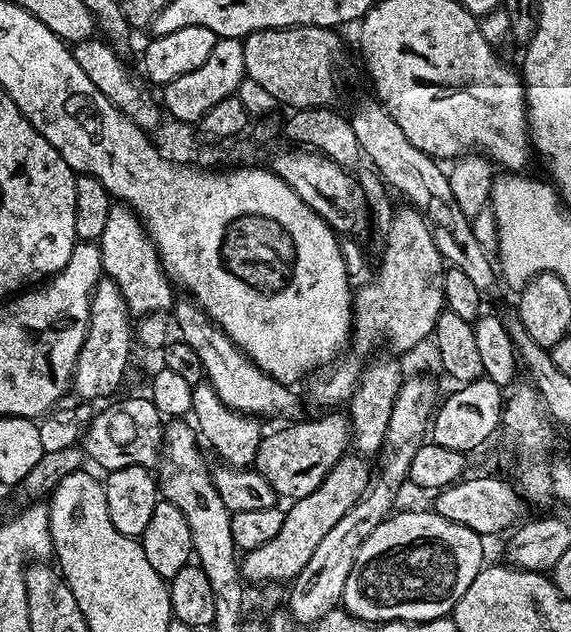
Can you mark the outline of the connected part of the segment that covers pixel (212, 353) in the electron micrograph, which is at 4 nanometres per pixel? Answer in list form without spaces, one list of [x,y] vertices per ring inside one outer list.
[[[190,299],[176,300],[173,306],[173,314],[175,313],[175,321],[179,324],[178,336],[189,347],[193,347],[193,351],[197,351],[197,356],[201,358],[201,367],[205,374],[206,382],[210,383],[213,391],[216,392],[217,398],[225,407],[235,409],[239,413],[247,414],[247,416],[258,419],[265,417],[287,417],[283,419],[299,419],[304,416],[303,405],[299,402],[299,397],[294,393],[290,384],[273,379],[268,373],[261,372],[253,362],[244,356],[243,352],[227,338],[223,329],[212,321],[209,316],[197,302]]]

